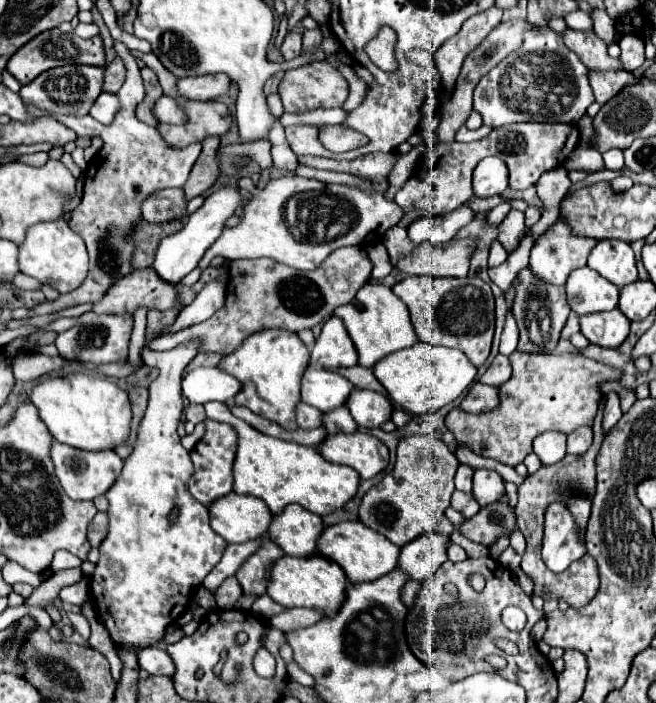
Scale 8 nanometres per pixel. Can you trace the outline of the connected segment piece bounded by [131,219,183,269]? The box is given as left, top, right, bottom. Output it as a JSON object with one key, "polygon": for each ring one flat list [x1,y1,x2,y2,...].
{"polygon":[[141,219,139,225,135,225,135,233,131,235,131,239,135,241,135,253,131,259,133,269,143,269,143,267,151,267,159,239,175,233,179,227,183,227,183,223,179,219,175,221,167,221,167,223,147,223]]}

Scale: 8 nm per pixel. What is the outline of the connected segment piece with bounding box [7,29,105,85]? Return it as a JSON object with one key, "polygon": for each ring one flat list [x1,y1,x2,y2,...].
{"polygon":[[49,29,35,39,31,39,27,45,23,45,7,63,7,71,17,77,23,85,31,83,37,75,41,75,47,69,61,67,61,65,105,65,105,51,103,51,103,41,101,37,91,37,91,39,81,39,75,33,61,33,59,29]]}

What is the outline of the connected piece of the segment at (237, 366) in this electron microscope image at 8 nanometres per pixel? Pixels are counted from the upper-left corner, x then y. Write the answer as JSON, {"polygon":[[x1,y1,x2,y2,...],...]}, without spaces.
{"polygon":[[261,329,253,333,235,349,235,353,225,355,219,367,243,383,243,389,235,395,235,405,243,405,265,417,283,429,295,429,295,405,301,399,301,375,303,369,309,365,309,349,297,337,297,333,285,329]]}

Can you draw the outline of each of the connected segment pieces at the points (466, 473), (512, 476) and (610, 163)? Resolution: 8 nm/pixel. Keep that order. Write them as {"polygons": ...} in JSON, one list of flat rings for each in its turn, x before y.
{"polygons":[[[459,467,455,475,455,487,463,493,473,493,471,491,471,479,473,479,473,469,471,467]],[[495,463,493,465,493,471,497,471,505,481,511,481,511,483,515,483,517,487,525,481,525,477,521,477,521,475,517,475,515,473,515,469,513,467,505,467,505,465,501,465,501,463]],[[619,149,605,151,605,153,603,153,603,161,605,161,605,169,619,171,619,169,623,169,623,167,625,167,625,161,623,161,623,151,619,151]]]}

